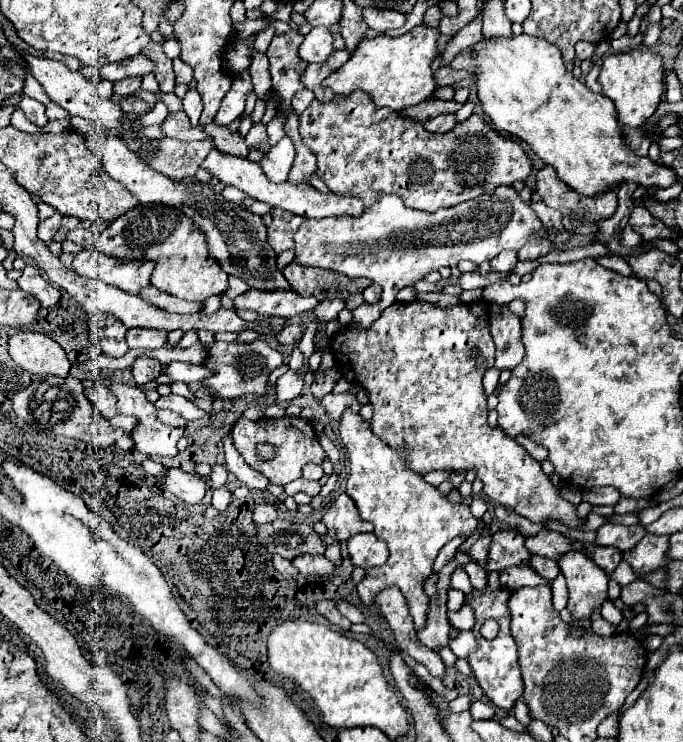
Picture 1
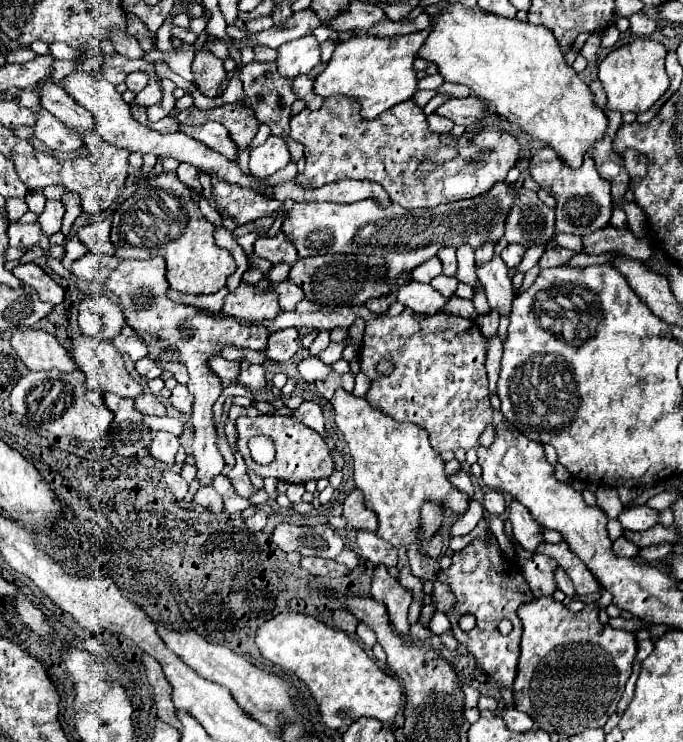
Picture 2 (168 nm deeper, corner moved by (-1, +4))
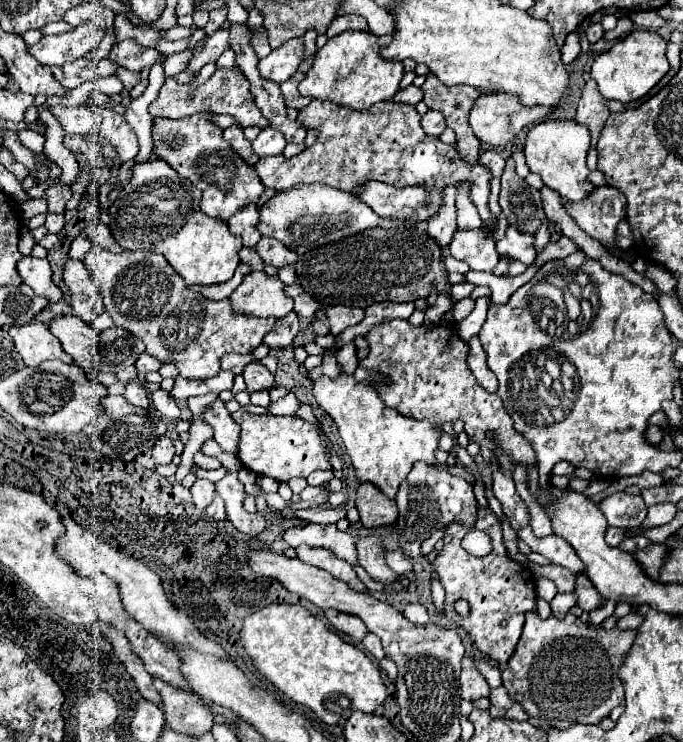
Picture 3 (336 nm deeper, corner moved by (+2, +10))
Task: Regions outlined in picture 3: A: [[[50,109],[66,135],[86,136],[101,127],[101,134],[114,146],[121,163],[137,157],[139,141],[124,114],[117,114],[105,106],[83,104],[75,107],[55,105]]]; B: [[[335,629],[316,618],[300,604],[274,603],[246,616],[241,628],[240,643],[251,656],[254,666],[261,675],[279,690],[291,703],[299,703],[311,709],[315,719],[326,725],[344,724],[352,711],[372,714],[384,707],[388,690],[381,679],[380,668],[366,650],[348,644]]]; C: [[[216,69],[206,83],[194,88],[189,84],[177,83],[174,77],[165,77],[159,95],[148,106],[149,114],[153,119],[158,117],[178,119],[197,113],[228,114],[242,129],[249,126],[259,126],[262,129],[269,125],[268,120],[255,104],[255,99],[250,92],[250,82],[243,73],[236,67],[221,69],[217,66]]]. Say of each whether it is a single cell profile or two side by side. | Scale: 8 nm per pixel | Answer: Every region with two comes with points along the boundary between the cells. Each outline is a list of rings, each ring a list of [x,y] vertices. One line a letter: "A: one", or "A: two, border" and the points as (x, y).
A: two, border (87, 106), (100, 118), (100, 126)
B: one
C: one

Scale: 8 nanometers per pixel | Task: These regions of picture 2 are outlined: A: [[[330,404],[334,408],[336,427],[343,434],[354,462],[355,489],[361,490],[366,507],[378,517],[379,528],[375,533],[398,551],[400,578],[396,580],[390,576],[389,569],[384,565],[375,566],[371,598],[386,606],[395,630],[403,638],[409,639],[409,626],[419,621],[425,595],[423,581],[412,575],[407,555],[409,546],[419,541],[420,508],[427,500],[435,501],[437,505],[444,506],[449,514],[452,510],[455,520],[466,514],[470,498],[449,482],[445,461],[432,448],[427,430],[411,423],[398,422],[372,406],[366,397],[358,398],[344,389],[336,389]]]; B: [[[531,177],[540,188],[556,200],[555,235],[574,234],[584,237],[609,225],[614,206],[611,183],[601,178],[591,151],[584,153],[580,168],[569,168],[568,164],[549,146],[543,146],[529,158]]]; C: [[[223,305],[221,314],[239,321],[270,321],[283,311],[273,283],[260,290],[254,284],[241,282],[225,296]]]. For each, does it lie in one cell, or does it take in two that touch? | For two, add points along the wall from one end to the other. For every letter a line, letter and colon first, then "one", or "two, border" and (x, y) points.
A: two, border (399, 579), (399, 583), (412, 595), (412, 601), (407, 613), (410, 623)
B: one
C: one

